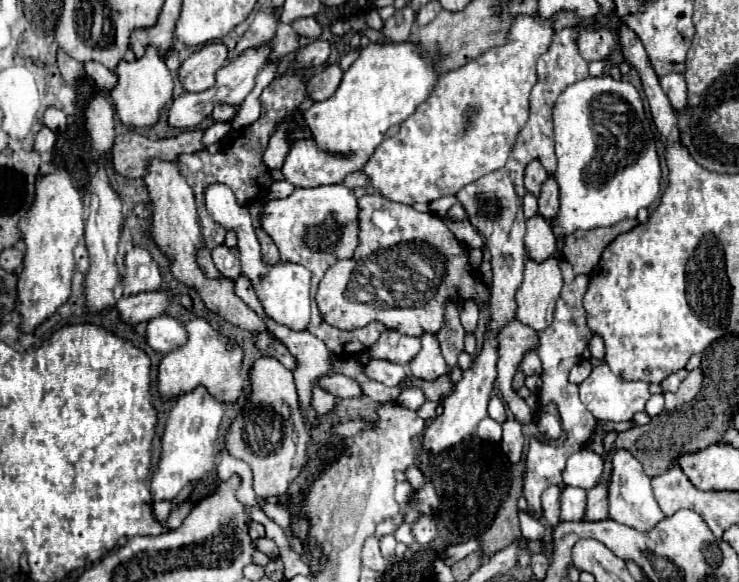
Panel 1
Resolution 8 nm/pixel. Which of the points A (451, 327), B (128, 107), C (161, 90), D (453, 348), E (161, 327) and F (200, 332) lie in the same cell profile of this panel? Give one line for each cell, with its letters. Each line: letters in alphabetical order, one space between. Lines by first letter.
A D
B C
E
F

